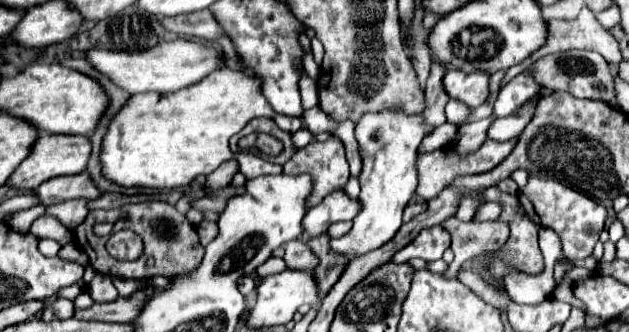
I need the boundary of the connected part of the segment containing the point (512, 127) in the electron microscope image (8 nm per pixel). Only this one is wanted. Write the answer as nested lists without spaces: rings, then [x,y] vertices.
[[[526,104],[526,106],[520,108],[518,116],[508,116],[508,118],[494,120],[494,124],[488,130],[488,138],[502,140],[502,142],[516,140],[522,134],[522,130],[526,128],[526,124],[530,122],[532,116],[534,116],[534,104]]]

